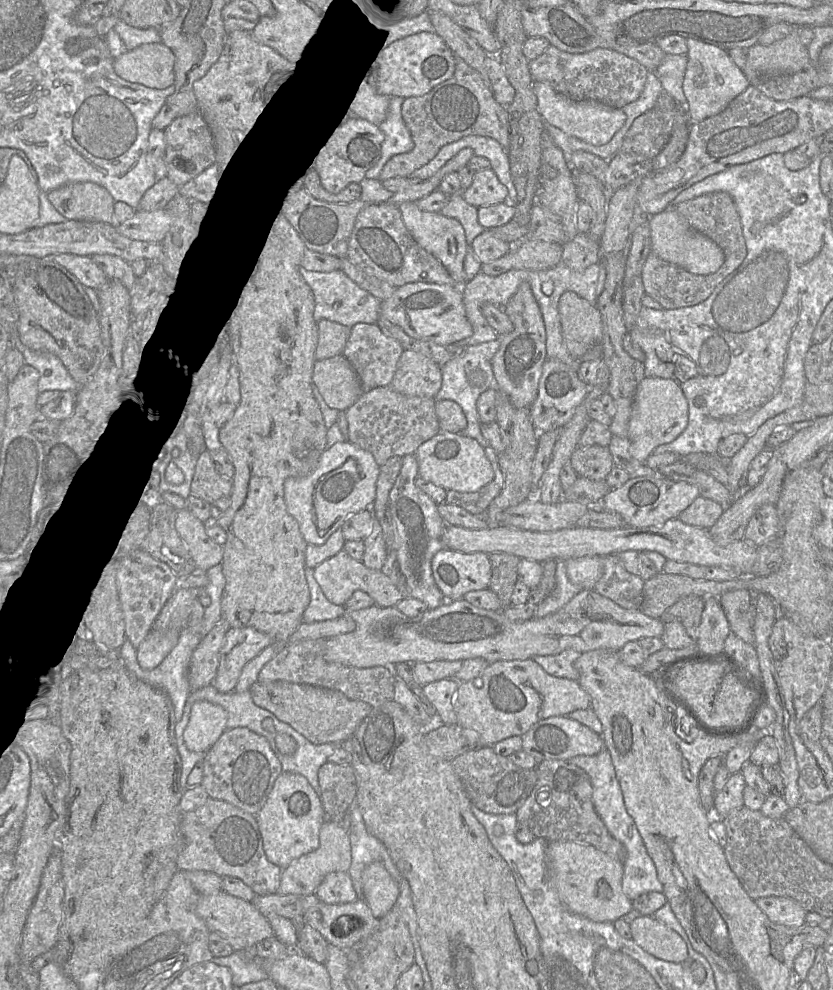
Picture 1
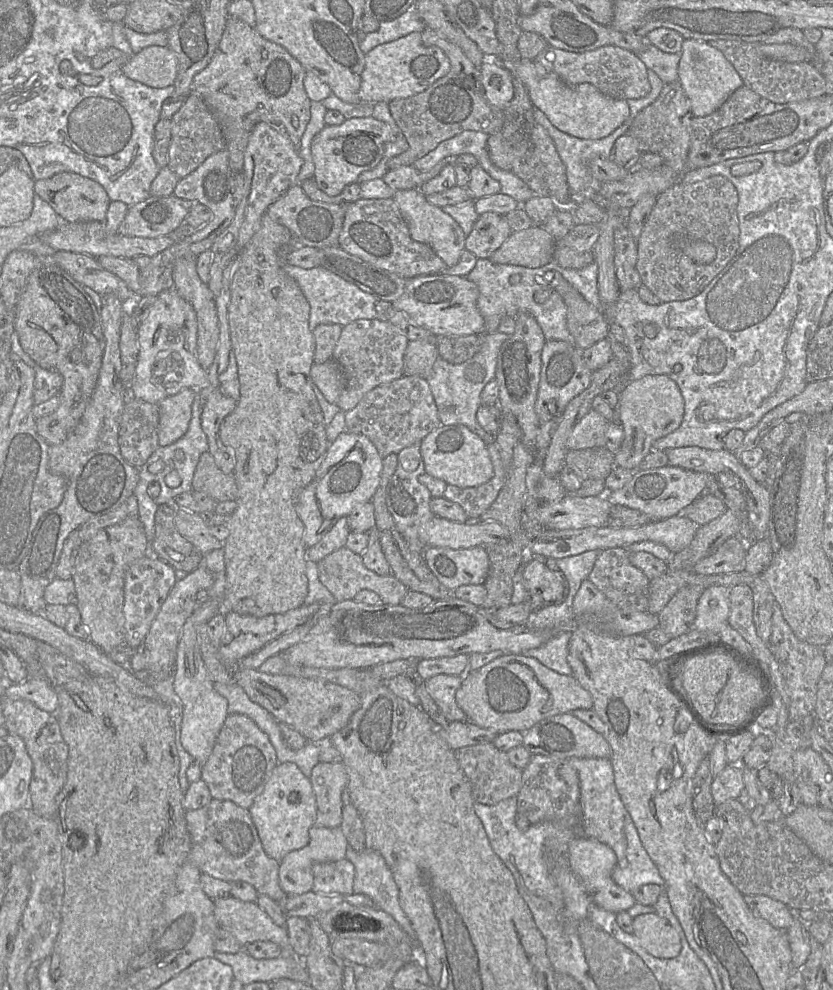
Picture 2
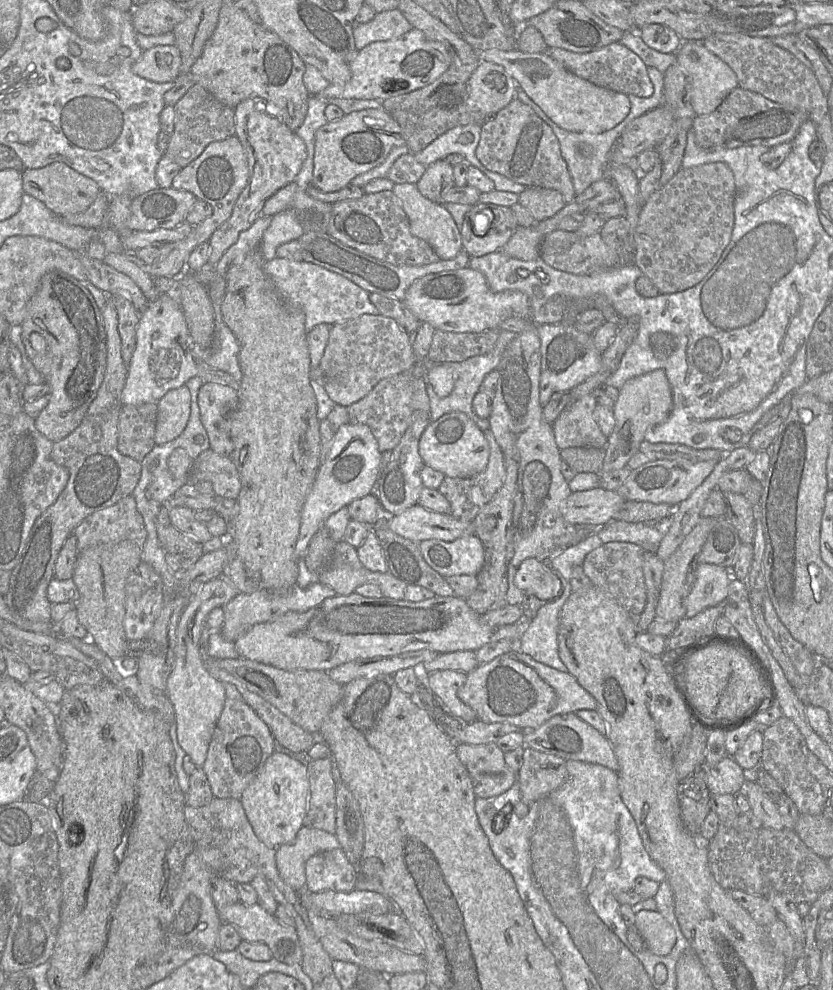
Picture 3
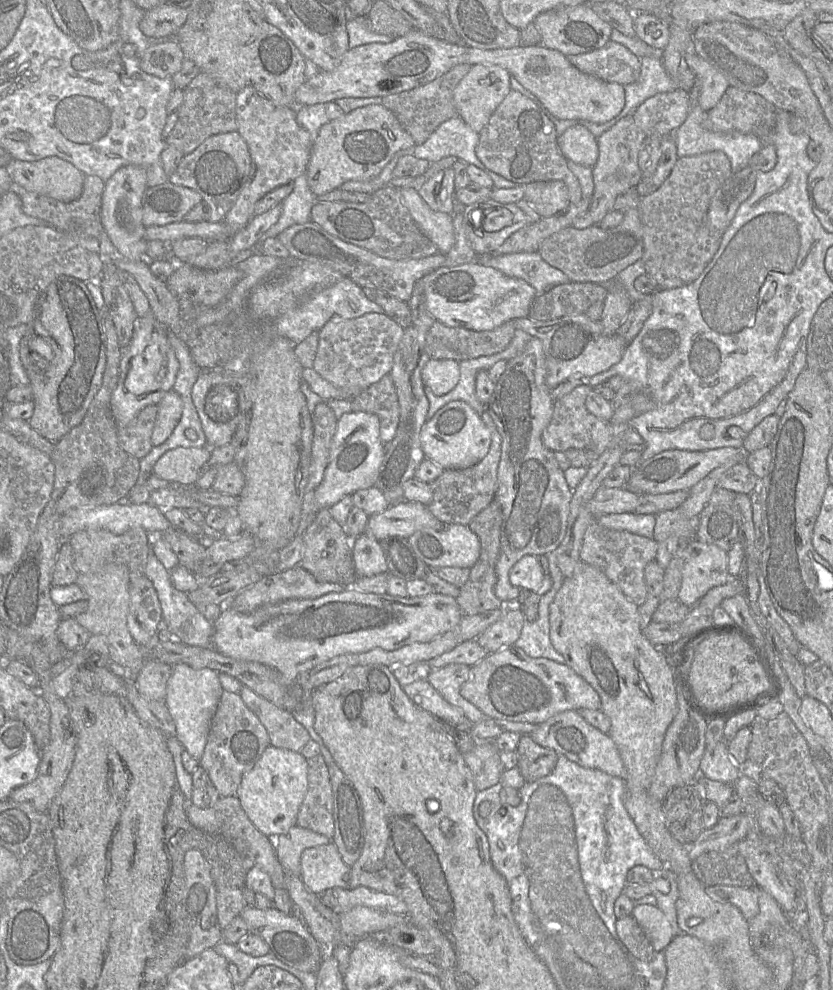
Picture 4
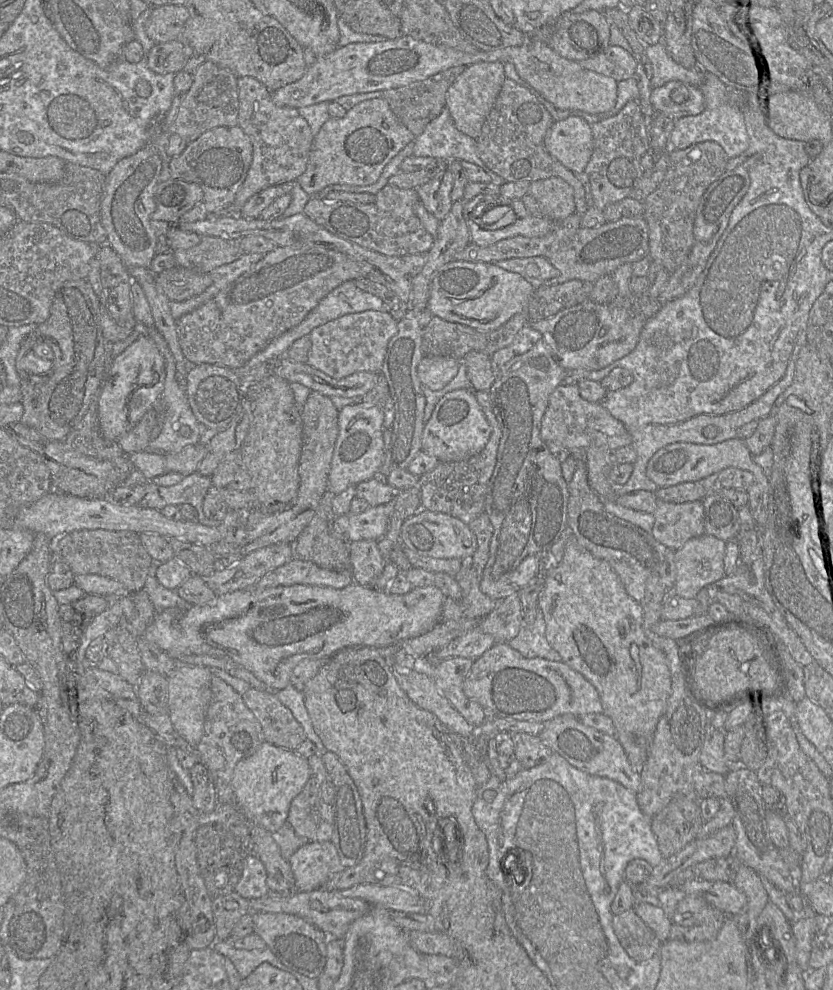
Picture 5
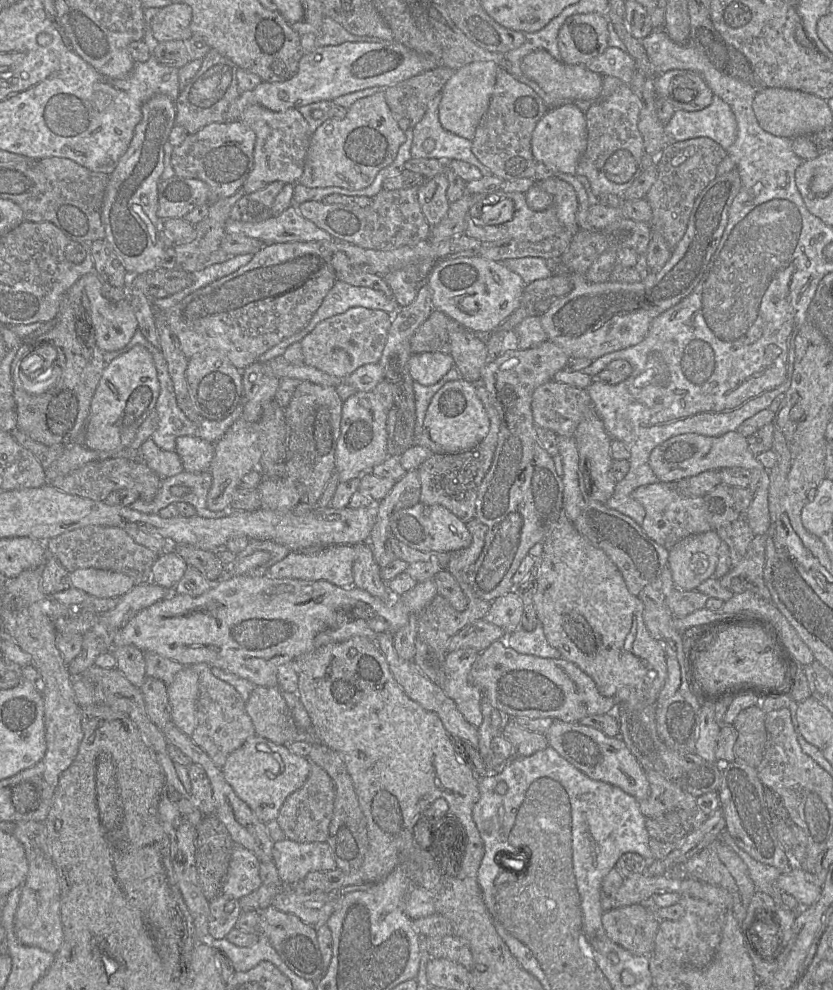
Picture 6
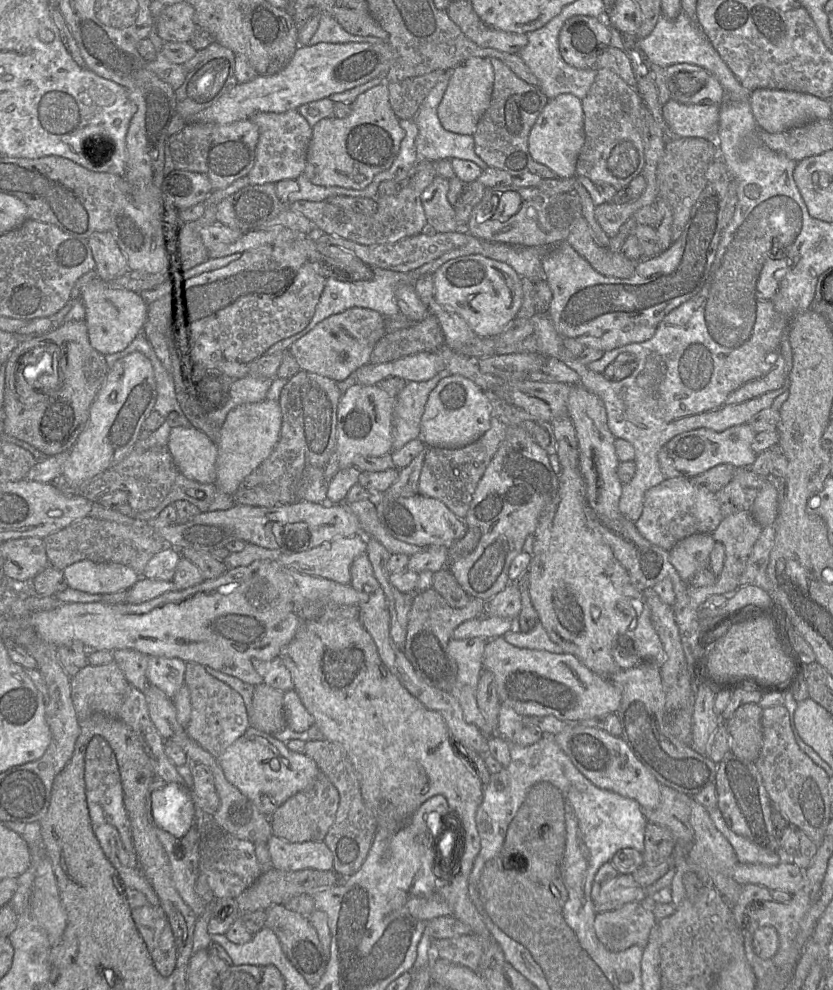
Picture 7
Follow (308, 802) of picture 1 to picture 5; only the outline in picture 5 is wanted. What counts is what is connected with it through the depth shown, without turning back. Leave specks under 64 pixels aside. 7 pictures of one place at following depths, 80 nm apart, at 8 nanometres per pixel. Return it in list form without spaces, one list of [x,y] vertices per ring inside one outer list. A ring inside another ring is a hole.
[[[263,741],[257,751],[235,766],[230,785],[237,807],[251,824],[272,833],[286,823],[291,801],[302,791],[309,775],[309,763],[295,751]]]

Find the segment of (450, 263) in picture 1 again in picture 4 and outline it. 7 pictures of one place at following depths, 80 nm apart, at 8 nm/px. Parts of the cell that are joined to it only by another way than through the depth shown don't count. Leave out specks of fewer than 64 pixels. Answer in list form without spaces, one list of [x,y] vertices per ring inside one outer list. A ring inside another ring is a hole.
[[[402,188],[400,196],[418,228],[446,255],[455,244],[452,215],[434,211],[412,188]]]

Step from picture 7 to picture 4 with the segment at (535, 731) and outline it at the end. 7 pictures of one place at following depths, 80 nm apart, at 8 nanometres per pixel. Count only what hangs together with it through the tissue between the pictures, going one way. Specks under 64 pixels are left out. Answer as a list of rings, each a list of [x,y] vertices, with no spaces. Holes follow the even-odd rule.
[[[521,735],[515,751],[518,757],[517,767],[525,782],[533,782],[549,775],[557,764],[556,752],[538,745],[529,735]]]

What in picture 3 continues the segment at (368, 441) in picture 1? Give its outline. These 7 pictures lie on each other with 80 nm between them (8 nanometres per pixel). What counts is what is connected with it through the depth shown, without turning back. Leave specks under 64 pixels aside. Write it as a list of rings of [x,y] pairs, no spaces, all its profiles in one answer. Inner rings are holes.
[[[401,373],[381,380],[366,396],[347,408],[349,423],[369,427],[378,443],[379,450],[383,453],[392,451],[399,444],[412,423],[414,411],[428,411],[430,400],[426,384],[421,376]]]

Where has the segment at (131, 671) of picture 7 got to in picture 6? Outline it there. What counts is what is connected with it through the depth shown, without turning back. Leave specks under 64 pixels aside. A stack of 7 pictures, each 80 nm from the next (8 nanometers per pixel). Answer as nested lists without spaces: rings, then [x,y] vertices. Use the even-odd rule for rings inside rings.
[[[133,645],[114,647],[109,651],[116,660],[115,668],[140,689],[146,678],[144,652]]]

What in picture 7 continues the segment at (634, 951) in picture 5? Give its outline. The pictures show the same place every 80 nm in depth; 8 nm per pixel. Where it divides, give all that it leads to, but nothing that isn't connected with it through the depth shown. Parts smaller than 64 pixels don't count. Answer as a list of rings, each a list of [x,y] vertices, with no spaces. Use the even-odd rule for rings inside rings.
[[[650,898],[633,901],[613,910],[598,912],[594,920],[594,929],[599,941],[610,951],[620,952],[632,945],[644,948],[649,939],[652,927],[657,923],[651,906]]]

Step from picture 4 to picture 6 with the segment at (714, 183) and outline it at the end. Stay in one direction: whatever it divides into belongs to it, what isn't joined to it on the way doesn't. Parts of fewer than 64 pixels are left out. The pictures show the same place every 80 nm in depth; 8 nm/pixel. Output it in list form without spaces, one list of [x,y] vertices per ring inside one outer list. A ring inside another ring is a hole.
[[[699,137],[680,142],[668,142],[656,158],[657,178],[645,199],[652,209],[651,228],[665,238],[670,250],[685,234],[694,202],[700,192],[717,176],[718,165],[727,152],[710,138]]]

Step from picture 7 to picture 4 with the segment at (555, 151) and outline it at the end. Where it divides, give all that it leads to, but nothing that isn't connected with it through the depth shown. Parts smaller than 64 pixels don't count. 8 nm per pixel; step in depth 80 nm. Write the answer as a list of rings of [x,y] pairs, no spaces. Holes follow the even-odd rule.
[[[580,122],[558,136],[558,145],[567,161],[593,167],[598,160],[597,138]]]

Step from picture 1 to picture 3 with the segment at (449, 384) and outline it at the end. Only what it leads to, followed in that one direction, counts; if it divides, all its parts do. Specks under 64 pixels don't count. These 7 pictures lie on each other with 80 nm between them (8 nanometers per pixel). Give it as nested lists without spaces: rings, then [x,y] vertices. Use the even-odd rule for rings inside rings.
[[[501,330],[495,347],[490,353],[478,355],[460,363],[450,364],[454,371],[455,386],[451,394],[449,394],[446,397],[439,397],[435,393],[432,385],[429,383],[428,380],[429,369],[438,363],[430,362],[428,359],[426,359],[424,382],[426,384],[427,394],[430,400],[430,422],[436,421],[438,418],[440,418],[442,415],[446,413],[458,411],[466,414],[472,421],[474,421],[474,423],[479,427],[481,431],[485,432],[486,430],[488,430],[490,428],[489,420],[482,419],[476,415],[473,409],[473,399],[475,395],[478,393],[486,375],[496,369],[497,365],[500,362],[503,351],[516,336],[517,334],[514,332]]]

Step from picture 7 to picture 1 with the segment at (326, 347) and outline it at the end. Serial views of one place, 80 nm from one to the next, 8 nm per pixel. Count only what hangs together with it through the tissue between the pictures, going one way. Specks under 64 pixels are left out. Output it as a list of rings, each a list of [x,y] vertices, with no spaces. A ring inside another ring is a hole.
[[[358,323],[351,327],[351,334],[343,351],[343,356],[356,371],[363,390],[368,392],[377,387],[390,385],[398,361],[404,351],[402,345],[396,339],[385,335],[377,323]]]

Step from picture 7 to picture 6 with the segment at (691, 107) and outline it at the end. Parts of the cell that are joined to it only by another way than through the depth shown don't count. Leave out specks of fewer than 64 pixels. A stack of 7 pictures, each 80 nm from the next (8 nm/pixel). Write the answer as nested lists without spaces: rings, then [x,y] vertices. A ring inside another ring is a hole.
[[[714,95],[711,104],[702,110],[676,110],[664,125],[664,132],[667,143],[705,137],[718,143],[727,152],[735,142],[737,122],[730,106]]]

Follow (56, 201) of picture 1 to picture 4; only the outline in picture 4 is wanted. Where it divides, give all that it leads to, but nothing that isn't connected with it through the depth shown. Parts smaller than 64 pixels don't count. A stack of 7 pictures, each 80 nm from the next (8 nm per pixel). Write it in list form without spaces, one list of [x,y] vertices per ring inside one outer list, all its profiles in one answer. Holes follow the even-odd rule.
[[[50,156],[38,161],[12,159],[6,171],[14,183],[62,202],[77,199],[83,190],[85,174],[70,162]]]

